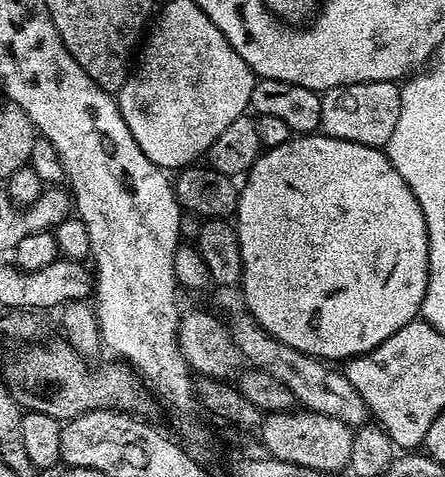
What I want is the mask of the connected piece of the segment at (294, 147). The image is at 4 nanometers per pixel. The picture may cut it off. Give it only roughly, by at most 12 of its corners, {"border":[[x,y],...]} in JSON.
{"border":[[300,133],[234,226],[247,314],[347,361],[421,314],[422,205]]}

